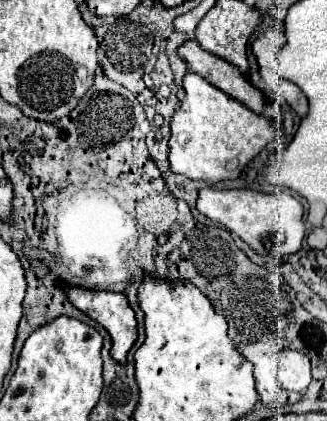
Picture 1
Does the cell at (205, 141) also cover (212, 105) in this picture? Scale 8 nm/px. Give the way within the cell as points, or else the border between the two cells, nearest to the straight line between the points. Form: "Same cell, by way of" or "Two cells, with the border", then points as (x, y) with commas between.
Same cell, by way of (218, 124)

